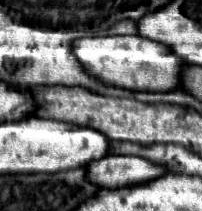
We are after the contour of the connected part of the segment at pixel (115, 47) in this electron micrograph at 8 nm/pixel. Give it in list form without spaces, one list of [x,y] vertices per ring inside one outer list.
[[[98,36],[80,38],[72,42],[70,52],[78,58],[82,68],[92,74],[92,78],[126,88],[126,90],[146,90],[146,92],[168,92],[180,84],[180,70],[184,66],[174,54],[170,54],[162,44],[150,42],[142,36]]]

